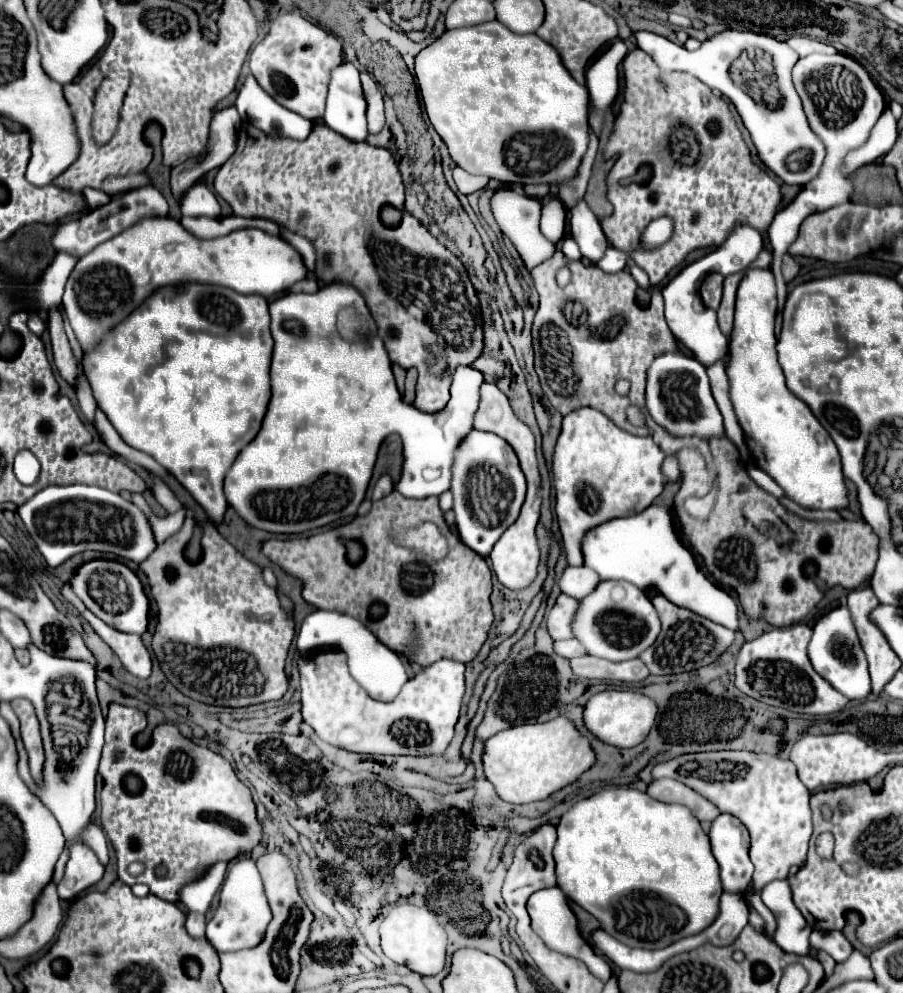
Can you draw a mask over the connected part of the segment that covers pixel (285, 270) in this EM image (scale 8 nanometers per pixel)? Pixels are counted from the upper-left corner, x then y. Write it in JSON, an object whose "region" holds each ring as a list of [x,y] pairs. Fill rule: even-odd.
{"region":[[[152,216],[82,256],[68,278],[62,306],[82,350],[88,352],[162,286],[214,284],[238,290],[238,294],[274,298],[294,282],[304,280],[306,274],[308,268],[298,250],[280,236],[244,228],[220,238],[200,240],[170,216]]]}

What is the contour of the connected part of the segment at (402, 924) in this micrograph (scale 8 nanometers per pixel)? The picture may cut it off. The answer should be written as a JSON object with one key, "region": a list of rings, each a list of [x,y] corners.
{"region":[[[396,904],[380,926],[382,952],[396,964],[408,966],[420,976],[438,974],[446,964],[446,930],[438,916],[428,908],[418,908],[412,904]]]}

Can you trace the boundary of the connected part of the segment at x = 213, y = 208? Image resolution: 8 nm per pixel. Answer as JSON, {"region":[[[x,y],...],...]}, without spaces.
{"region":[[[192,184],[182,194],[180,208],[184,216],[210,216],[210,218],[220,216],[220,204],[206,184]]]}

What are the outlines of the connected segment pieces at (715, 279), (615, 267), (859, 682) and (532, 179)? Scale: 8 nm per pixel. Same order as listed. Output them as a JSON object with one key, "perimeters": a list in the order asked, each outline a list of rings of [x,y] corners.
{"perimeters":[[[[708,274],[700,286],[700,296],[702,296],[704,304],[712,310],[718,310],[718,306],[720,306],[722,282],[724,282],[722,274]]],[[[609,246],[603,258],[597,263],[598,267],[606,273],[616,273],[627,265],[628,255],[612,246]]],[[[846,606],[834,608],[826,616],[822,616],[814,626],[814,636],[808,646],[808,656],[812,660],[814,670],[826,678],[838,692],[842,692],[850,700],[866,700],[870,694],[870,674],[868,662],[860,648],[854,624],[850,620],[850,612]]],[[[494,20],[494,22],[486,22],[480,26],[470,26],[470,28],[460,28],[460,30],[446,30],[444,36],[440,36],[434,44],[426,46],[416,60],[416,78],[422,90],[422,98],[424,98],[424,108],[426,114],[432,122],[432,126],[436,128],[436,132],[442,136],[442,140],[446,142],[452,160],[464,168],[470,174],[482,174],[488,178],[496,178],[500,182],[510,182],[510,184],[556,184],[562,186],[564,182],[574,180],[574,176],[578,174],[578,166],[588,150],[588,88],[578,84],[570,72],[564,68],[558,50],[548,44],[546,40],[538,38],[536,34],[514,34],[512,30],[508,30],[502,22]]]]}

